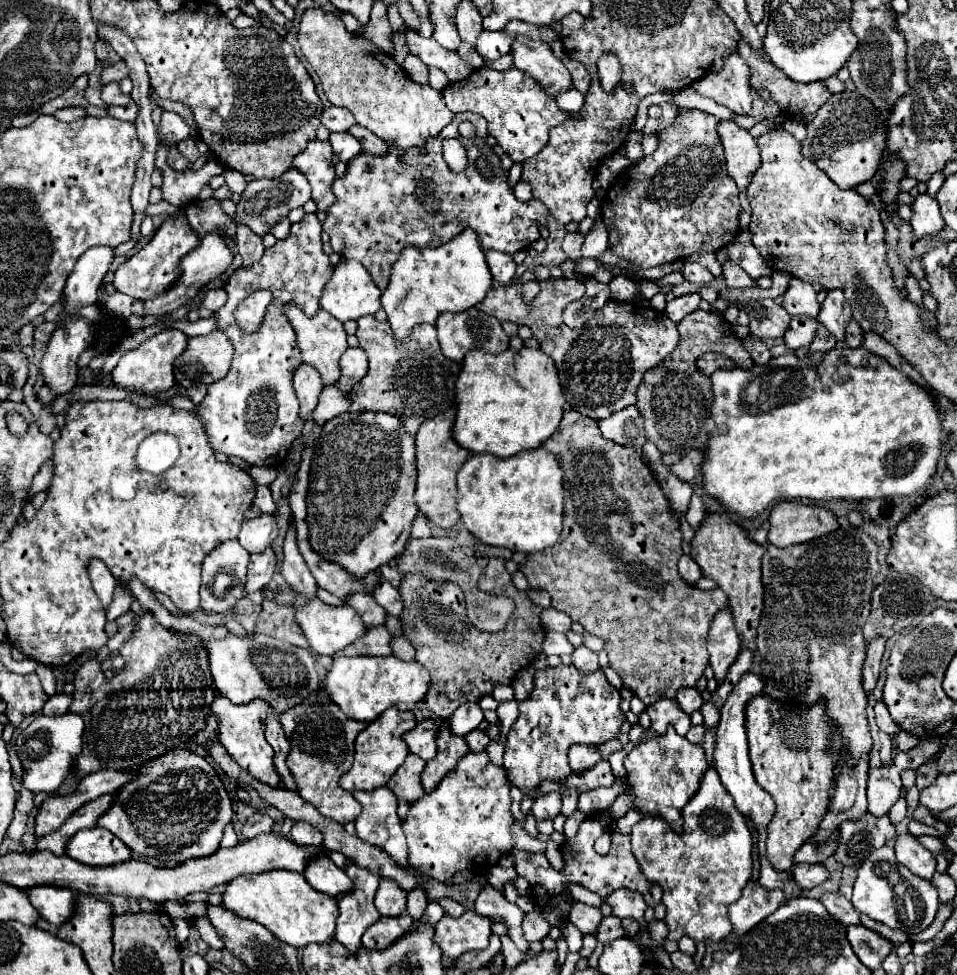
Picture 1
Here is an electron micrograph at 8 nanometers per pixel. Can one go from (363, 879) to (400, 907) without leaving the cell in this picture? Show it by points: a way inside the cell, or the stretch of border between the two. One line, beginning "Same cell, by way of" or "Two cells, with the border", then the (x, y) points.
Two cells, with the border (381, 878), (374, 897), (374, 905), (376, 906), (376, 909), (378, 909), (378, 911), (380, 912), (381, 916)

